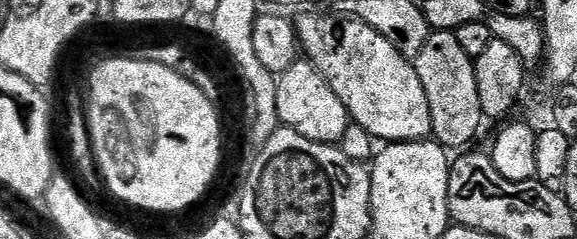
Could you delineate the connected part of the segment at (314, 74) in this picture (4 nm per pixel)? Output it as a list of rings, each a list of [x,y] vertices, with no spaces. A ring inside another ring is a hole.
[[[299,59],[288,71],[277,78],[276,106],[281,124],[287,129],[295,129],[304,139],[312,139],[316,143],[338,145],[344,131],[348,131],[351,119],[350,113],[340,103],[336,91],[328,87],[324,75],[308,59]]]

